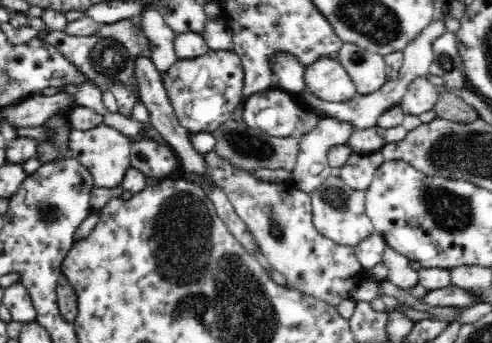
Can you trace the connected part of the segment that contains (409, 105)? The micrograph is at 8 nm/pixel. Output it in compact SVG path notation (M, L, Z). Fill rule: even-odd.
M419 77L409 85L407 93L403 95L403 99L399 104L406 115L419 116L427 113L427 111L433 111L437 99L439 99L439 96L435 86L425 77Z

